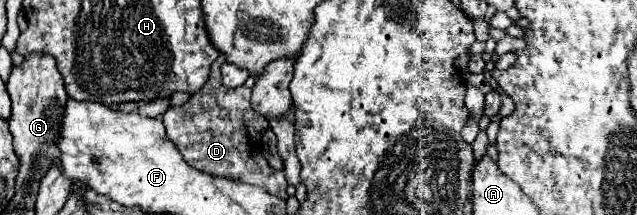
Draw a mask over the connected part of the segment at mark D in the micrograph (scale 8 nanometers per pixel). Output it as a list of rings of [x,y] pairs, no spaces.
[[[221,53],[213,61],[211,75],[207,83],[201,87],[199,95],[191,95],[191,99],[185,105],[169,107],[163,113],[167,137],[177,145],[179,153],[183,155],[189,167],[209,175],[237,179],[249,185],[263,185],[271,195],[287,199],[287,181],[283,171],[271,169],[265,157],[261,155],[261,133],[269,127],[269,121],[251,111],[251,89],[223,87],[219,71],[223,63],[225,55]]]

